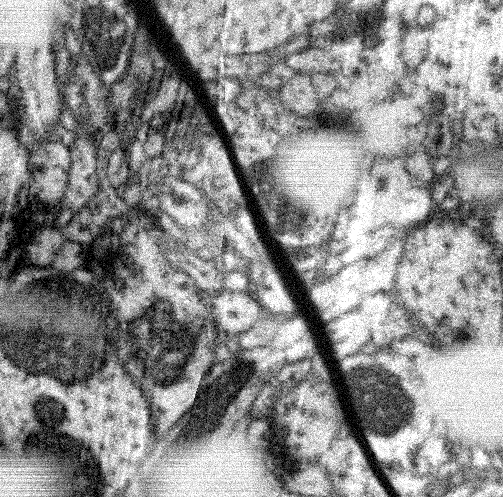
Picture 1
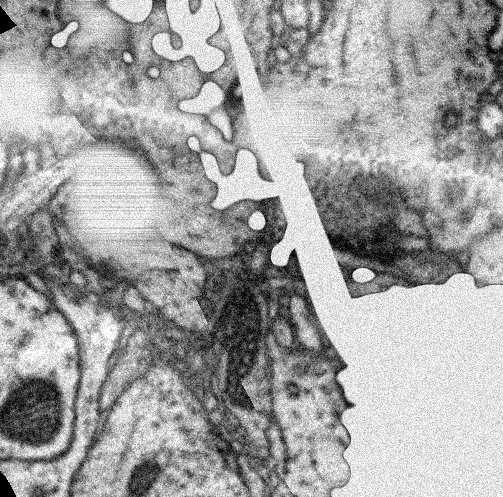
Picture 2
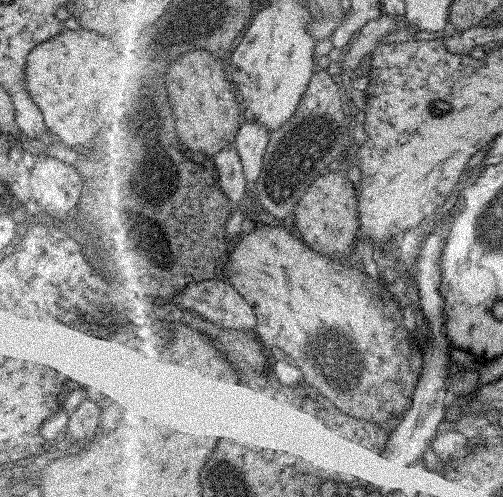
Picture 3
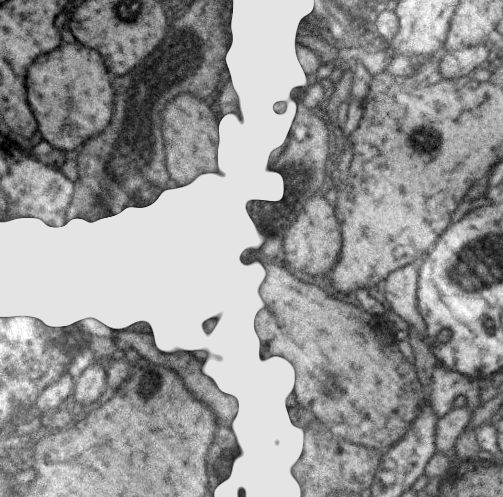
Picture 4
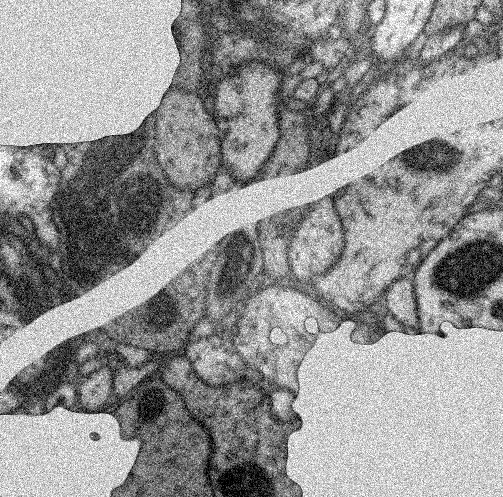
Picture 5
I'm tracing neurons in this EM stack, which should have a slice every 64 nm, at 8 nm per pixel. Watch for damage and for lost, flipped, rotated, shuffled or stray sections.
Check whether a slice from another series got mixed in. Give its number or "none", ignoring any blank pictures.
1

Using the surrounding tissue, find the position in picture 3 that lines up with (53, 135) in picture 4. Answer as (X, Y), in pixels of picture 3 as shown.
(60, 129)

